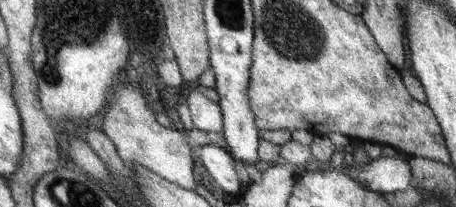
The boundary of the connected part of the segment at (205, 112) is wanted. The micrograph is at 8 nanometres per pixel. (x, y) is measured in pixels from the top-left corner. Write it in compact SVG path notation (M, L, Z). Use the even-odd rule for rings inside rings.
M192 90L187 96L186 105L192 118L192 128L204 132L221 132L222 114L216 102Z

